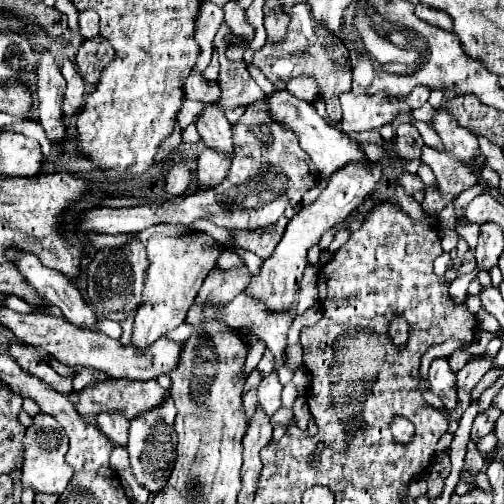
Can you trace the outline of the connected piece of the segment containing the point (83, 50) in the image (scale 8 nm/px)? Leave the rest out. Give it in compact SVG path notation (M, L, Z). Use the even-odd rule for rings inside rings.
M101 35L93 39L85 39L79 47L79 53L75 57L75 67L85 83L97 85L101 79L103 69L115 59L115 49L109 45L109 41Z

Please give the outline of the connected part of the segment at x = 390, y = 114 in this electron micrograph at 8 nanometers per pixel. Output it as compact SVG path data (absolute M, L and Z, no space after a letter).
M341 93L339 97L343 119L341 119L341 133L349 137L349 133L363 133L371 129L381 129L399 113L399 101L385 97L385 93L375 95L353 95Z

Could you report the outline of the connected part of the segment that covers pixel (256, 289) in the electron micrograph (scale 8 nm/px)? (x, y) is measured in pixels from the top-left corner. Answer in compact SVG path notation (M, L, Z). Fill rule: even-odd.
M349 163L341 169L337 169L331 177L329 177L329 185L323 189L323 193L307 207L303 207L287 225L285 235L281 239L281 243L277 245L277 249L273 251L273 255L269 259L263 261L263 267L259 271L259 275L251 277L249 289L245 289L245 293L253 299L259 299L265 303L267 311L271 313L283 313L289 311L299 295L299 281L303 277L303 269L307 265L307 251L313 243L317 243L321 239L321 235L339 225L347 215L351 215L361 203L363 199L373 191L373 187L377 185L377 181L381 179L383 169L379 165L373 165L371 171L367 171L361 163Z

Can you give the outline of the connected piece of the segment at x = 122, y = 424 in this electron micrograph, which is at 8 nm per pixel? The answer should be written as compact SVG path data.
M101 413L101 415L97 415L97 427L115 445L121 445L121 447L127 445L127 425L129 425L129 419L125 419L121 413Z

